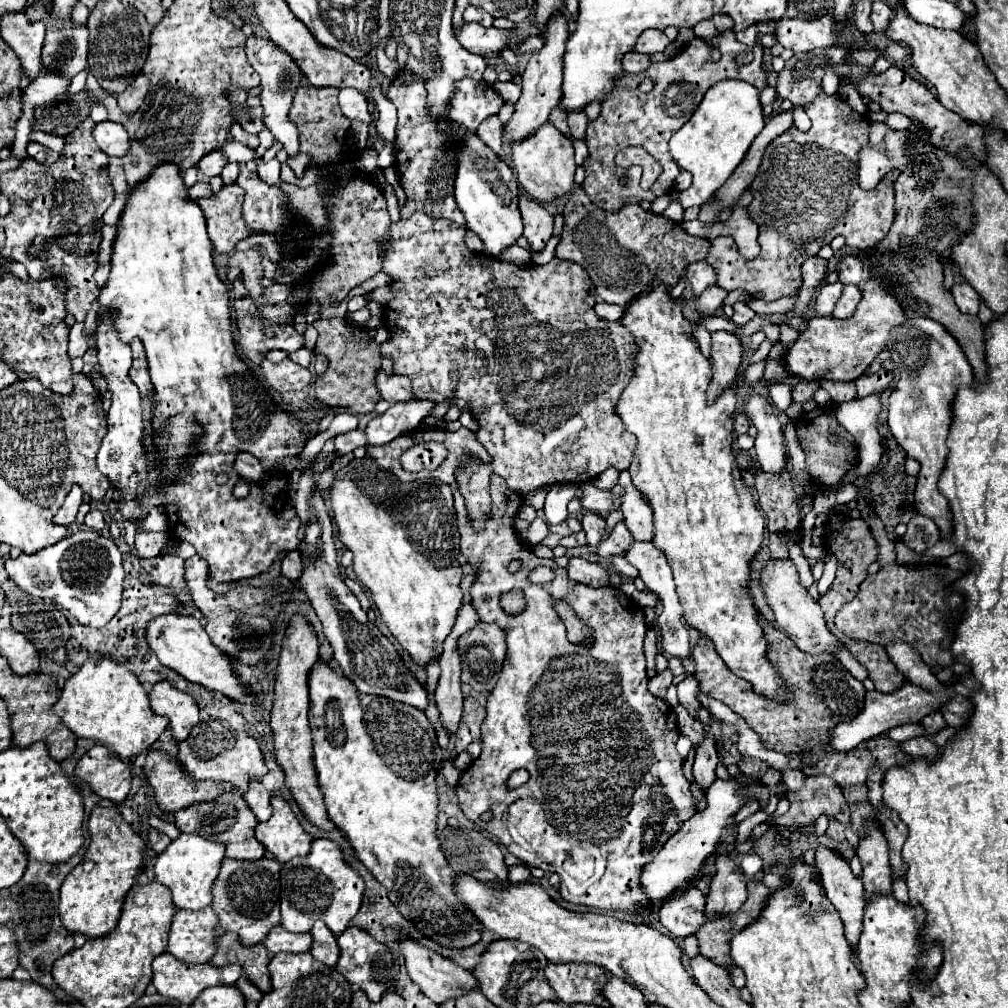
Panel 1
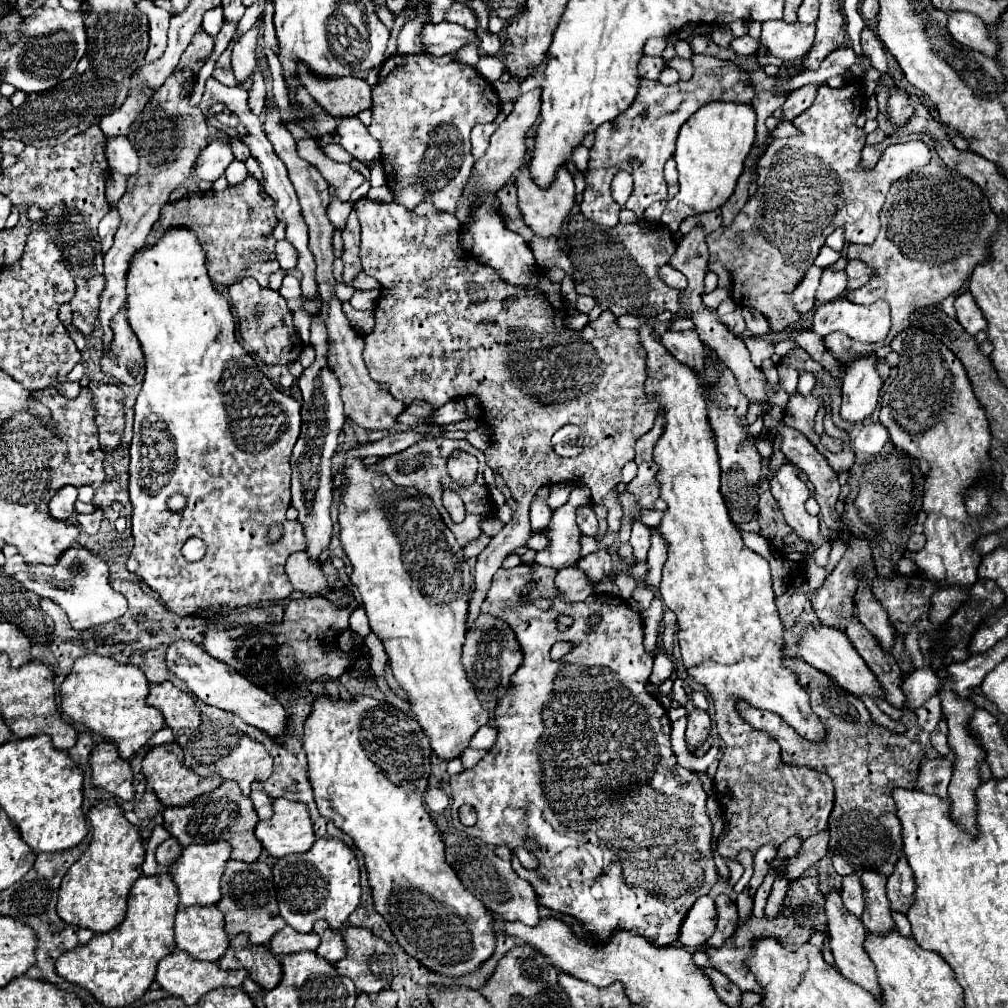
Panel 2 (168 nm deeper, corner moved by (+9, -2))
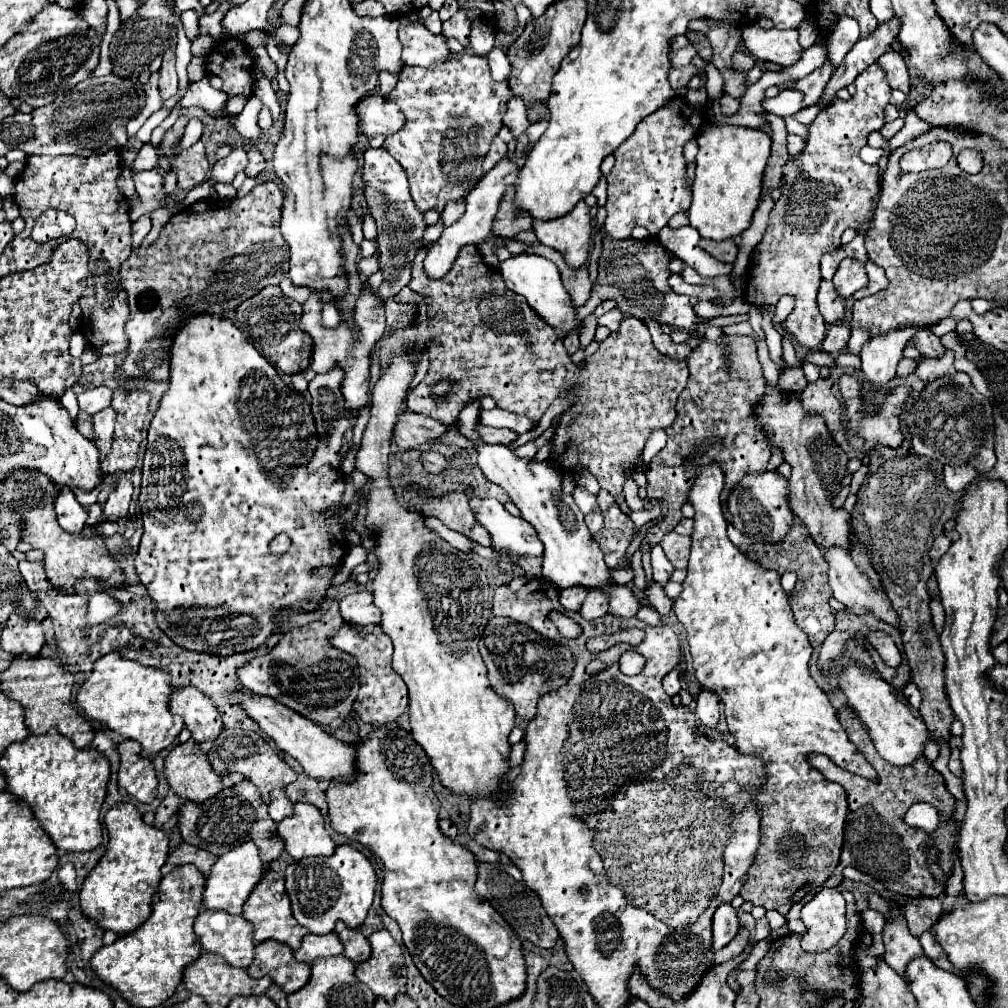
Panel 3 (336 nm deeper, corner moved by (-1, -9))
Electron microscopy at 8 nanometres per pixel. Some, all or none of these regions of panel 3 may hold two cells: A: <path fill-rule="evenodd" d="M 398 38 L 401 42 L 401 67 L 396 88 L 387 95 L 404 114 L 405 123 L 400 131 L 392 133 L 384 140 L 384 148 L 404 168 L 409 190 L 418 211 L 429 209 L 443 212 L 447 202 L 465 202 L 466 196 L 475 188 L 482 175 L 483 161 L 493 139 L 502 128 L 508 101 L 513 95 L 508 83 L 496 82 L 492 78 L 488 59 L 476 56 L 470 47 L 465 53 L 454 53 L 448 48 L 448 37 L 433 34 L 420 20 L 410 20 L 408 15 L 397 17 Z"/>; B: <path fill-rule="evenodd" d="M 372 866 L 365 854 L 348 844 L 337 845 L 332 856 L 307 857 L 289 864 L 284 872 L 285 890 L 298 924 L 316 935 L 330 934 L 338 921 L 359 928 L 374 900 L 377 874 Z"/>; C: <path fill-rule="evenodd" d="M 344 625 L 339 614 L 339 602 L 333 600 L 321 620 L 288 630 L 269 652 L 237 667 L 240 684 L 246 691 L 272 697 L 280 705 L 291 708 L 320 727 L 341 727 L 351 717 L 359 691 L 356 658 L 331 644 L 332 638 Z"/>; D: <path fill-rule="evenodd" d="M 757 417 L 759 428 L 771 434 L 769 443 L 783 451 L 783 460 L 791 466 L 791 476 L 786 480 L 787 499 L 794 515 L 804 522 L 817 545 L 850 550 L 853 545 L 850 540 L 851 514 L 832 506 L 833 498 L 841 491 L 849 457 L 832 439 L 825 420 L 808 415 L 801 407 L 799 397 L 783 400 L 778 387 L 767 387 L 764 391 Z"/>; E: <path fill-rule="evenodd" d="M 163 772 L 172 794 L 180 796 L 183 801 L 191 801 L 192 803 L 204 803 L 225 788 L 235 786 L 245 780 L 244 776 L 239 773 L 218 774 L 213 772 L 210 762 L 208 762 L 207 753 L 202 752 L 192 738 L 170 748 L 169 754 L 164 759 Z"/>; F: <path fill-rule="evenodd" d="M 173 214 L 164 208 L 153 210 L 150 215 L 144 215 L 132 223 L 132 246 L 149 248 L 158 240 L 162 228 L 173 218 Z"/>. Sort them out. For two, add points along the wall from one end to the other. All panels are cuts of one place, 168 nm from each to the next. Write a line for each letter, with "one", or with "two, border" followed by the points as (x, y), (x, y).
A: two, border (452, 55), (443, 61), (436, 61), (426, 66), (413, 65), (402, 67)
B: one
C: one
D: one
E: one
F: two, border (149, 215), (152, 225), (141, 240), (141, 246)

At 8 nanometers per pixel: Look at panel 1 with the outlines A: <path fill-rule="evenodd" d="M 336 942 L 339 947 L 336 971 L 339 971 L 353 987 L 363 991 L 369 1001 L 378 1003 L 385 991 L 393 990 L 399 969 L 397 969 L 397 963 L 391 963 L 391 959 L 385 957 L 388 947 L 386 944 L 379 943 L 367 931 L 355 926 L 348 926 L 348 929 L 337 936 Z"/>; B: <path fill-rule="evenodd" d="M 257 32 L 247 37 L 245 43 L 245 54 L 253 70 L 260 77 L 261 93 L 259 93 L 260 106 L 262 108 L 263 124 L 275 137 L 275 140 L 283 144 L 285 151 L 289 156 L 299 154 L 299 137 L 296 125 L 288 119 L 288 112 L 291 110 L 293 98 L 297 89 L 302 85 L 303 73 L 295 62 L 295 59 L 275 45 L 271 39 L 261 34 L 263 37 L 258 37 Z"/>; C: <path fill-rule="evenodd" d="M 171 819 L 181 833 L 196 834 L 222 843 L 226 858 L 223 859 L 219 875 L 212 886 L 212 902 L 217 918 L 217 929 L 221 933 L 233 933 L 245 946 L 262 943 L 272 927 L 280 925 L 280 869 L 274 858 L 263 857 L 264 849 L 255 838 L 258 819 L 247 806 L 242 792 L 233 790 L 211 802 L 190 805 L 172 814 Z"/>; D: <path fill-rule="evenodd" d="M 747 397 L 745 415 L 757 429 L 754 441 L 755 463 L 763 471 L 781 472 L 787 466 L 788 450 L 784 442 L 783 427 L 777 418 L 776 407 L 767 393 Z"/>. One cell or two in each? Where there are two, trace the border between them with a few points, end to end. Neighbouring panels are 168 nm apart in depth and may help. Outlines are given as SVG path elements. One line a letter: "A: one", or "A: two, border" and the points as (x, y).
A: one
B: one
C: two, border (263, 857), (257, 860), (226, 858)
D: one

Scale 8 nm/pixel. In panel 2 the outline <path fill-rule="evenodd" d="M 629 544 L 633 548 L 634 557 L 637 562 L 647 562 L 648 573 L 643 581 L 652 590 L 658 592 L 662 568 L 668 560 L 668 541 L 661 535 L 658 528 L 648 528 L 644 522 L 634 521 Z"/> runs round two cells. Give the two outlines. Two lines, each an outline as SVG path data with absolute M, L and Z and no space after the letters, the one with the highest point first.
M634 521L629 544L633 548L634 557L637 562L647 562L648 551L651 547L650 528L644 522Z
M650 528L651 533L651 547L648 551L647 565L649 566L648 573L643 577L643 581L652 590L658 592L662 568L668 560L668 541L661 535L658 528Z

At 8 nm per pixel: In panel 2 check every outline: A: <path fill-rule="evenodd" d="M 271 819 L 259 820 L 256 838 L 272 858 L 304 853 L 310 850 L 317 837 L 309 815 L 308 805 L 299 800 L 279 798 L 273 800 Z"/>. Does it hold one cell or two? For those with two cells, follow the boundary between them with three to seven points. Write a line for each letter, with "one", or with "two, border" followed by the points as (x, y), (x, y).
A: one

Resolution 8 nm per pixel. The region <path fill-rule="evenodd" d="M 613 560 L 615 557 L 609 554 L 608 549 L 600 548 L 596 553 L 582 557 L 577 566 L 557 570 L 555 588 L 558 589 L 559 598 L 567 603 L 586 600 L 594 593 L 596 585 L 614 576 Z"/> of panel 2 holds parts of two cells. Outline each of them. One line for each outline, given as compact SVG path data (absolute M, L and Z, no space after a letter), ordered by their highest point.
M600 548L596 553L582 557L577 563L577 569L584 572L587 581L596 587L603 579L611 579L615 570L612 571L612 561L615 557L611 556L606 548Z
M577 566L557 570L555 588L558 589L559 598L567 603L584 601L594 593L593 585Z

